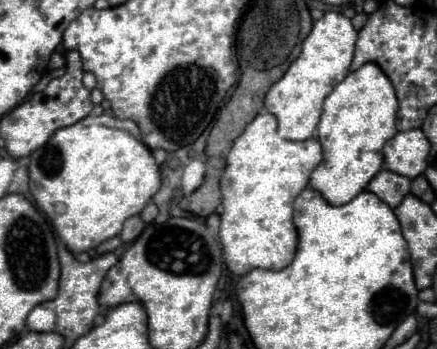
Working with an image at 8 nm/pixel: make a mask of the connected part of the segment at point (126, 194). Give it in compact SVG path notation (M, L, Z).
M109 114L87 116L73 126L57 130L51 140L29 156L29 190L37 206L53 222L61 242L71 252L87 252L109 238L121 234L123 222L129 216L141 214L153 194L161 186L159 166L151 150L143 144L139 128L133 120L121 120Z

